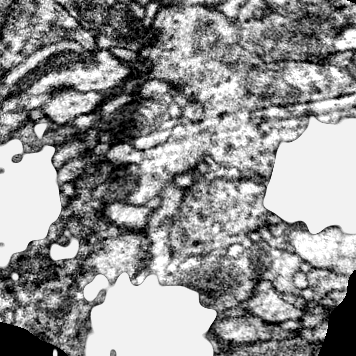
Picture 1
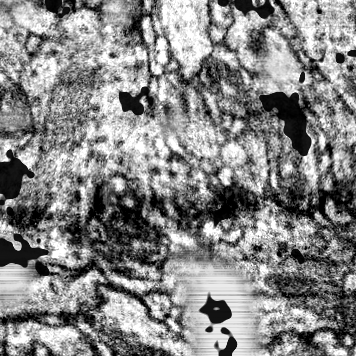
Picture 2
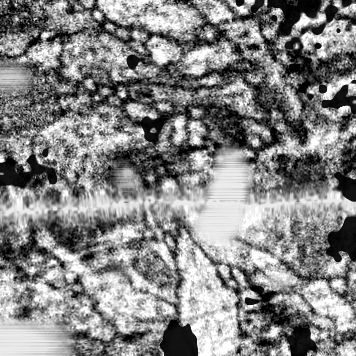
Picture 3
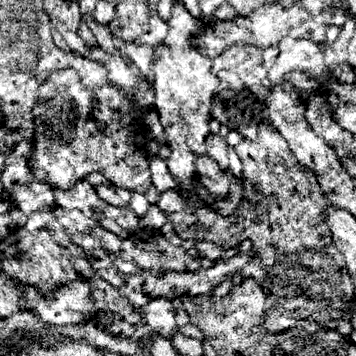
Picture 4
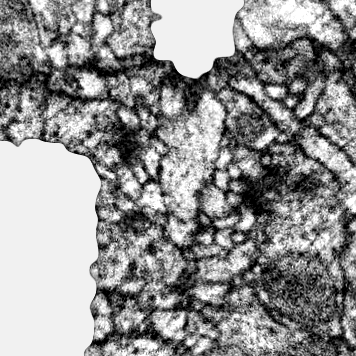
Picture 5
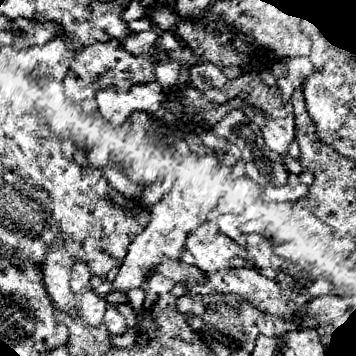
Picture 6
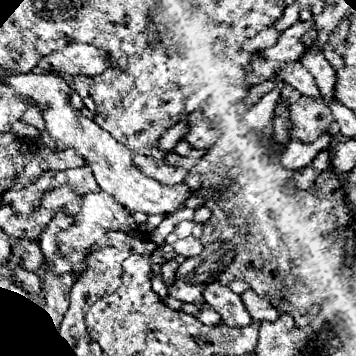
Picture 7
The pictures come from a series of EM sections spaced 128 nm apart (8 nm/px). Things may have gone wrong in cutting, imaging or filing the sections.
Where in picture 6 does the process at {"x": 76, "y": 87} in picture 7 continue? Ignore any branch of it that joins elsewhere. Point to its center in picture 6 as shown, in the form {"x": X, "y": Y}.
{"x": 80, "y": 280}

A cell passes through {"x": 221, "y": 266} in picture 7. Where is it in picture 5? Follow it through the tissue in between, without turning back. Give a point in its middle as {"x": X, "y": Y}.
{"x": 253, "y": 128}

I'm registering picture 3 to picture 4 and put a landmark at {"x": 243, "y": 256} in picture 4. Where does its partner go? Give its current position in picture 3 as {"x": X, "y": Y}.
{"x": 92, "y": 111}

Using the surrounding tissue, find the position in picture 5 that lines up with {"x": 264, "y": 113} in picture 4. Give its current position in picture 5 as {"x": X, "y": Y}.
{"x": 269, "y": 122}

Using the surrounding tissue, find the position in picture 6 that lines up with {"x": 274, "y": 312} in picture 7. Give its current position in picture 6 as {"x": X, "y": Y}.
{"x": 295, "y": 82}

